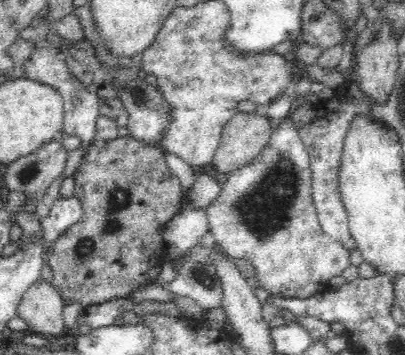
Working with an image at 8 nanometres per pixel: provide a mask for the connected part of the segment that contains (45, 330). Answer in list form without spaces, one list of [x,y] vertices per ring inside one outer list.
[[[41,278],[24,292],[17,316],[27,322],[30,335],[62,337],[67,333],[63,321],[65,305],[56,287]]]

